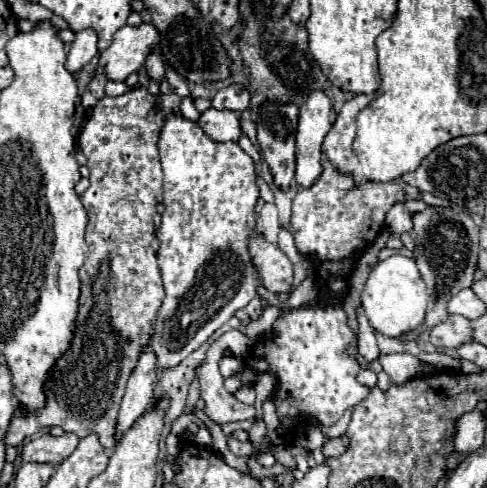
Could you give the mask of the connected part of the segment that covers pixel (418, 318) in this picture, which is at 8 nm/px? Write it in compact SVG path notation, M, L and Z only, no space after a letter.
M402 253L378 261L366 279L362 307L370 325L388 337L398 337L400 333L418 327L426 315L426 285L420 277L416 261Z

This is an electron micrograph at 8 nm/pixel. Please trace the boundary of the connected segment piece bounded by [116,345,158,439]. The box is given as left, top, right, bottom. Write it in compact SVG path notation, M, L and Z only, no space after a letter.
M144 345L138 357L138 363L134 371L128 377L126 393L120 403L120 415L118 415L118 431L116 437L120 439L132 423L146 411L146 407L152 401L154 383L158 379L158 367L156 367L156 353L152 353L150 345Z

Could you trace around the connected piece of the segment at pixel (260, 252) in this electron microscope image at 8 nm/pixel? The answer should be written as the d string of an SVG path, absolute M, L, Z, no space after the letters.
M254 233L250 241L250 255L264 287L268 287L270 291L286 291L286 293L292 289L294 281L292 263L284 255L284 251L280 251L278 245L266 243L262 235Z

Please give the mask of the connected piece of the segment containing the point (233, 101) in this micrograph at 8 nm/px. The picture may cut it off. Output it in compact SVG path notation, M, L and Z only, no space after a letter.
M232 83L224 89L220 89L212 99L212 107L230 109L230 111L244 111L248 107L248 103L250 103L248 89L238 83Z

